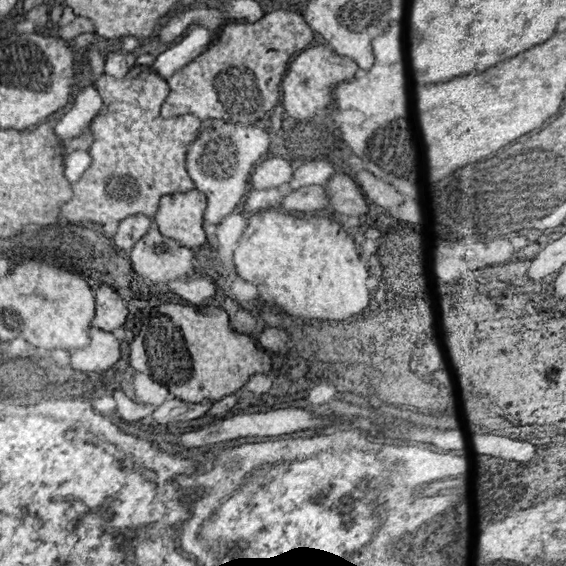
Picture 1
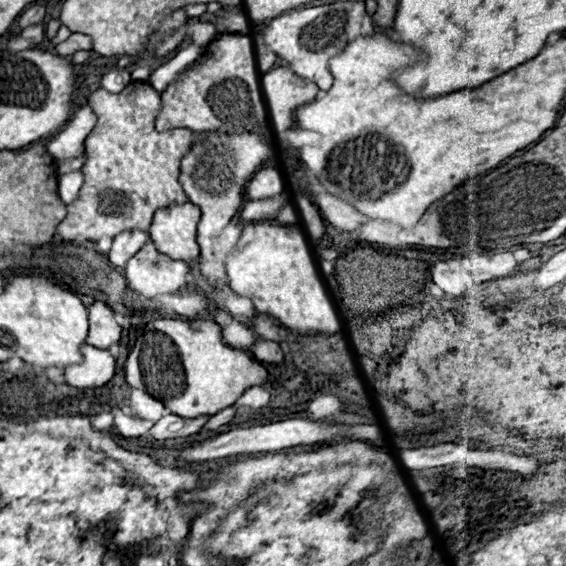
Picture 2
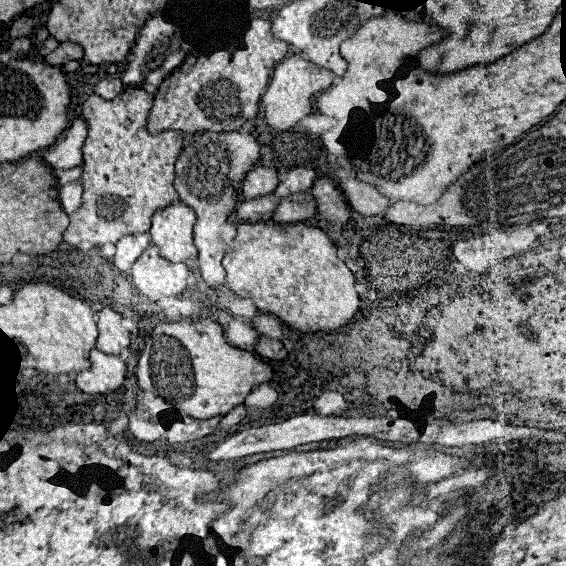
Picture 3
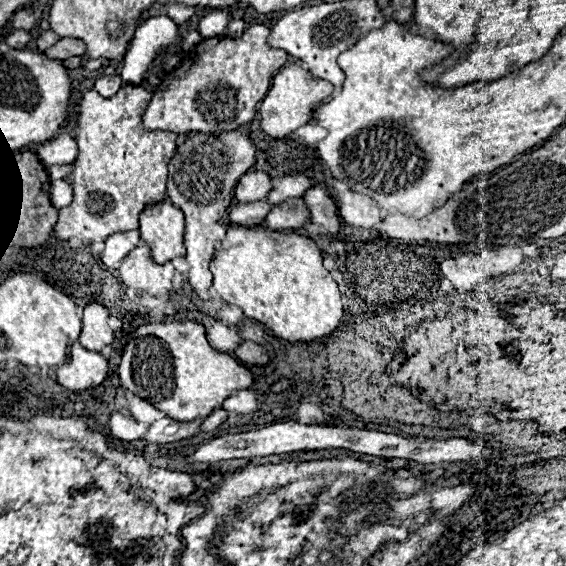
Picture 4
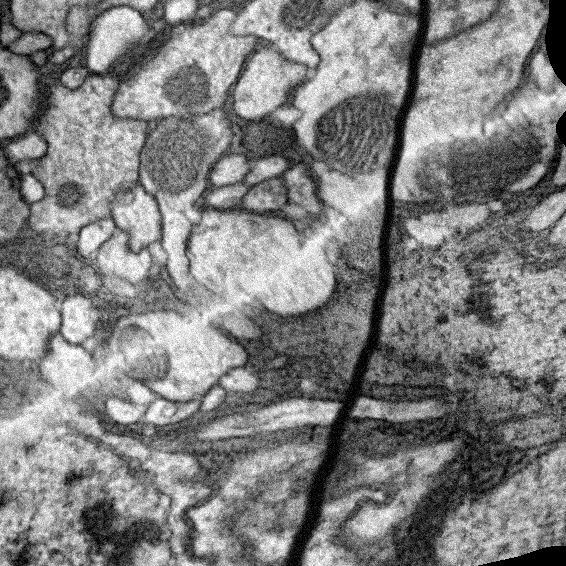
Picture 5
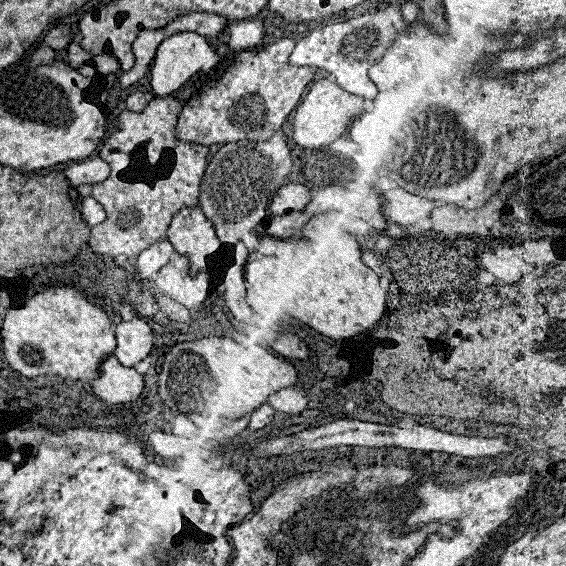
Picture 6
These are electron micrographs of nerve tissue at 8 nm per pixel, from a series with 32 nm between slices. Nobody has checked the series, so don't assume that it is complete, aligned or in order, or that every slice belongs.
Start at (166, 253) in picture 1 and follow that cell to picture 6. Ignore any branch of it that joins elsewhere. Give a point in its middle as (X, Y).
(174, 282)

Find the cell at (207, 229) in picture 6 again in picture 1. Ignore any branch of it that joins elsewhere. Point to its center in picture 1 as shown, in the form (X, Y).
(180, 217)

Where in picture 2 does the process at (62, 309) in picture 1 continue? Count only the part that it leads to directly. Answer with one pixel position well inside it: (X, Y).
(35, 320)

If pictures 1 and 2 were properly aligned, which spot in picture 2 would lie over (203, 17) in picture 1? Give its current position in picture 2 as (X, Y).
(196, 31)

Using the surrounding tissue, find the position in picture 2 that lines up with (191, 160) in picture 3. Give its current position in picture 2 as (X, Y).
(198, 158)

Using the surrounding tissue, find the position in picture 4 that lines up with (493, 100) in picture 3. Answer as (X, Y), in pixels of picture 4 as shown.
(490, 120)

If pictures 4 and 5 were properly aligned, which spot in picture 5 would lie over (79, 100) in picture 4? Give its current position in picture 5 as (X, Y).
(45, 93)

